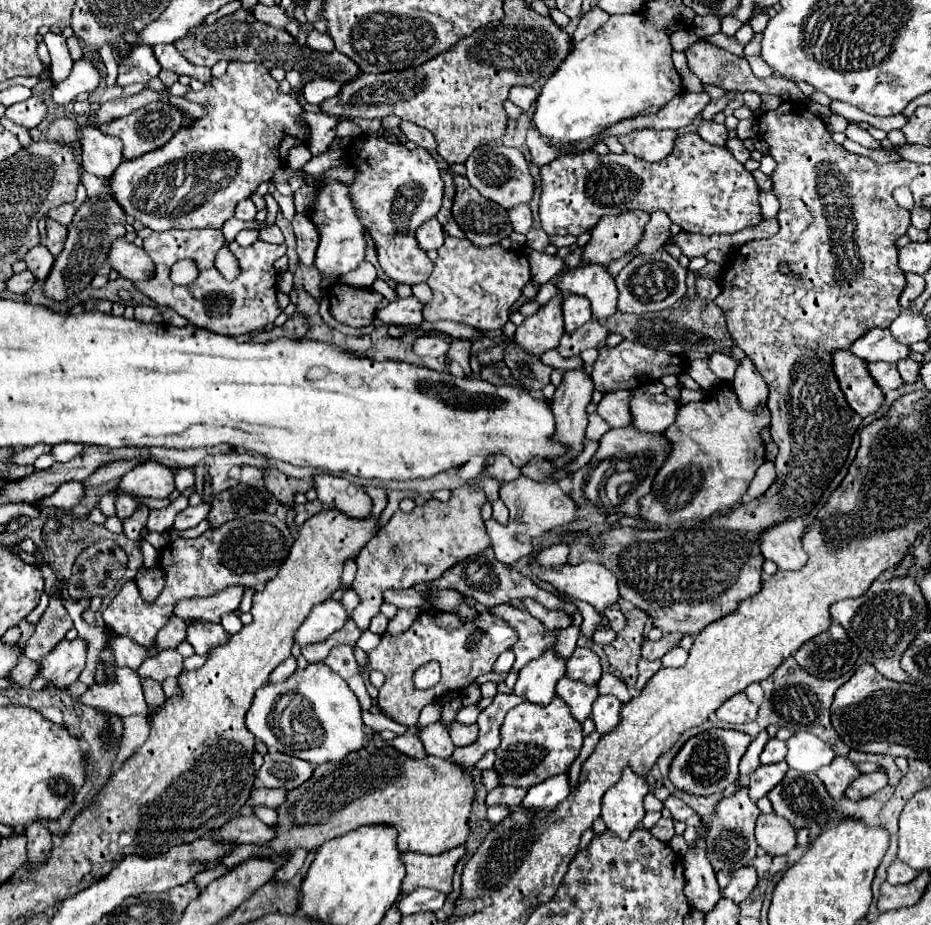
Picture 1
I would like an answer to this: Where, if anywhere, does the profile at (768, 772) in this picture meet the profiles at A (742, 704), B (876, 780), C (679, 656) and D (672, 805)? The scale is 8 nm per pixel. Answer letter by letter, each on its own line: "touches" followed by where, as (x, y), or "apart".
A: apart
B: apart
C: apart
D: apart

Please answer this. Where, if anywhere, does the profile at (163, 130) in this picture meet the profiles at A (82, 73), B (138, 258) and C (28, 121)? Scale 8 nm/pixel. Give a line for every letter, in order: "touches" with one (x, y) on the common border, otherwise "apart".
A: apart
B: apart
C: apart

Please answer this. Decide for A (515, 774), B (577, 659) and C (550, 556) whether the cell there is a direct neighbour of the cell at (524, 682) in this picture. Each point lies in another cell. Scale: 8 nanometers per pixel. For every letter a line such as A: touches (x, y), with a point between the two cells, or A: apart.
A: touches (540, 703)
B: touches (565, 666)
C: apart

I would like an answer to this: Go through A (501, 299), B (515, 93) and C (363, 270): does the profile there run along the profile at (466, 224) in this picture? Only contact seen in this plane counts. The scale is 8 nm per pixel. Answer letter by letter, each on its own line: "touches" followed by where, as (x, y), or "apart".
A: touches (478, 246)
B: apart
C: apart

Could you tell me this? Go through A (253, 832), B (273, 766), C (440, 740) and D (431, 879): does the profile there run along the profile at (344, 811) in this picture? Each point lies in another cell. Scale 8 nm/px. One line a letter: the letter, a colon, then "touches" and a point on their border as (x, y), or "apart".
A: touches (259, 846)
B: touches (302, 783)
C: touches (439, 757)
D: touches (434, 854)

